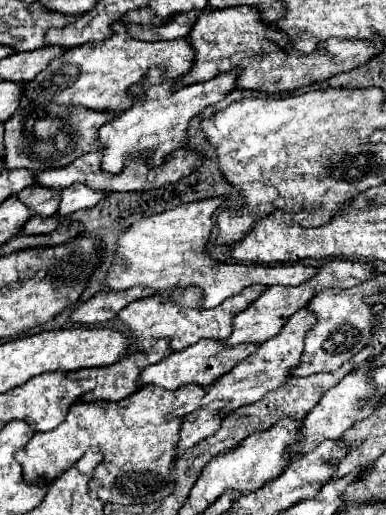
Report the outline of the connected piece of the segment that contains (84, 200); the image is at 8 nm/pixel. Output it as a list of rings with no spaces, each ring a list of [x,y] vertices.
[[[72,184],[70,188],[60,192],[60,208],[58,208],[58,216],[68,216],[76,210],[84,210],[84,208],[92,208],[94,204],[98,204],[106,194],[104,192],[96,192],[86,188],[84,184]]]

